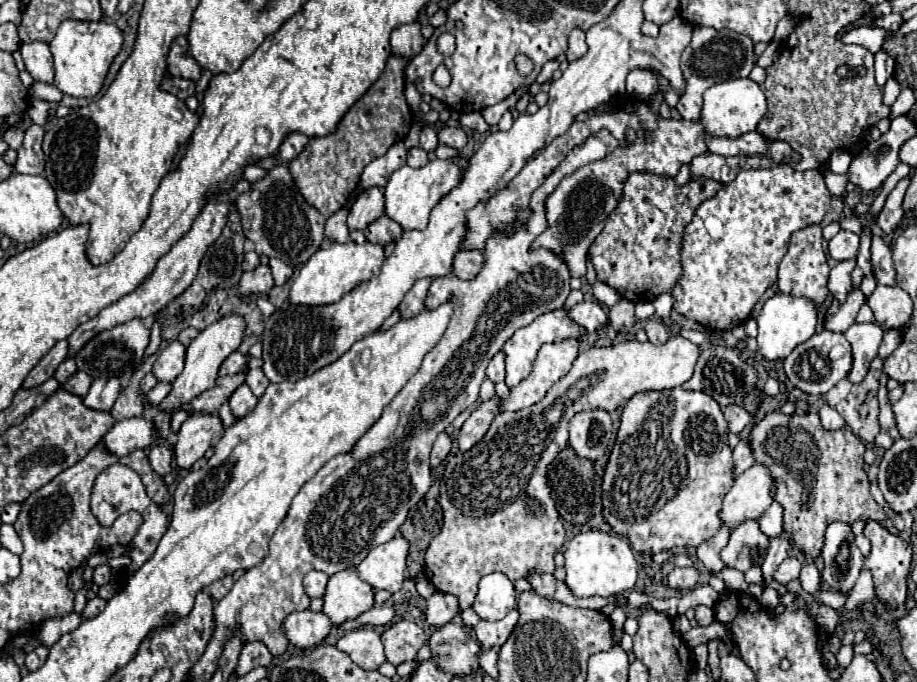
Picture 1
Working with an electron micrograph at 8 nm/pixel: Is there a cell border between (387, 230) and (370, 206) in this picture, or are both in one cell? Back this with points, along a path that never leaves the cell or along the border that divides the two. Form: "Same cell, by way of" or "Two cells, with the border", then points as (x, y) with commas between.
Two cells, with the border (364, 232), (366, 226), (371, 225), (371, 223), (374, 223), (375, 221), (377, 221), (379, 217), (382, 217), (385, 214)

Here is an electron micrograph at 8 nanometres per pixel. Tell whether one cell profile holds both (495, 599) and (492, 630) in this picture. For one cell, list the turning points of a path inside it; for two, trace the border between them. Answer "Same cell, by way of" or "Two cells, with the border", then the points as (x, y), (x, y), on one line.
Two cells, with the border (480, 619), (486, 619), (487, 621), (499, 621), (499, 619), (503, 619), (503, 617), (506, 617), (507, 613), (510, 613), (513, 609), (517, 608)

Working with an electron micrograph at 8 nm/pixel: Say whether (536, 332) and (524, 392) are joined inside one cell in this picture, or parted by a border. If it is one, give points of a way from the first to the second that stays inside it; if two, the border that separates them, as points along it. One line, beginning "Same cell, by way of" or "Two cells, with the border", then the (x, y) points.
Two cells, with the border (510, 388), (516, 387), (530, 375), (537, 353), (544, 344), (558, 343), (570, 338), (581, 338)

